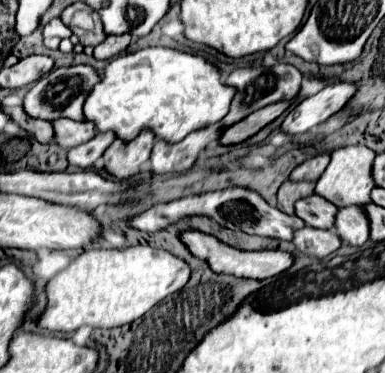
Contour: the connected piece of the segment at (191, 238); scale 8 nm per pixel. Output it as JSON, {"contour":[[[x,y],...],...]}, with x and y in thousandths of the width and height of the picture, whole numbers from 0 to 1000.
{"contour":[[[481,617],[465,627],[470,649],[481,654],[481,665],[506,686],[532,697],[564,735],[600,735],[600,740],[621,740],[621,745],[657,745],[657,751],[688,751],[688,745],[709,745],[730,729],[740,729],[756,708],[761,708],[761,681],[735,676],[735,670],[668,670],[668,676],[636,676],[636,670],[616,670],[584,649],[569,649],[558,633],[548,627],[527,627],[517,617]]]}

